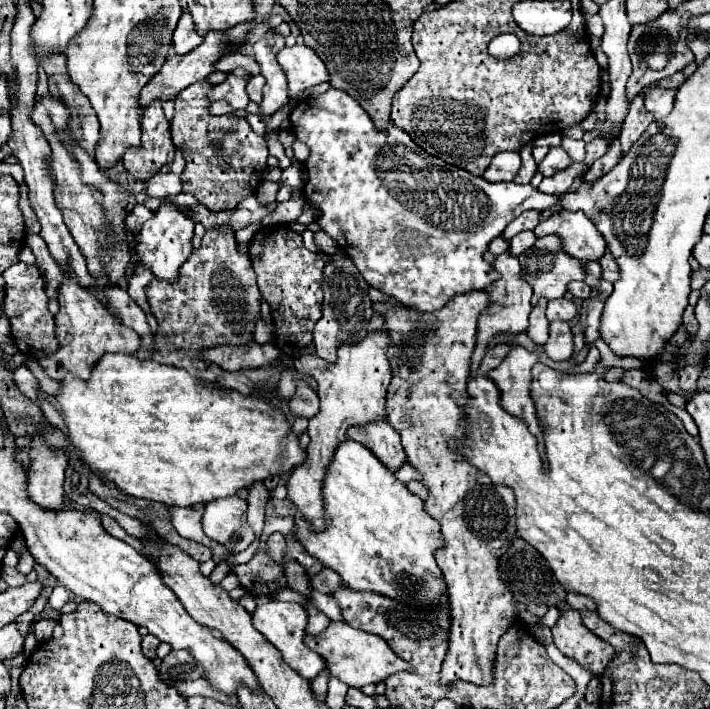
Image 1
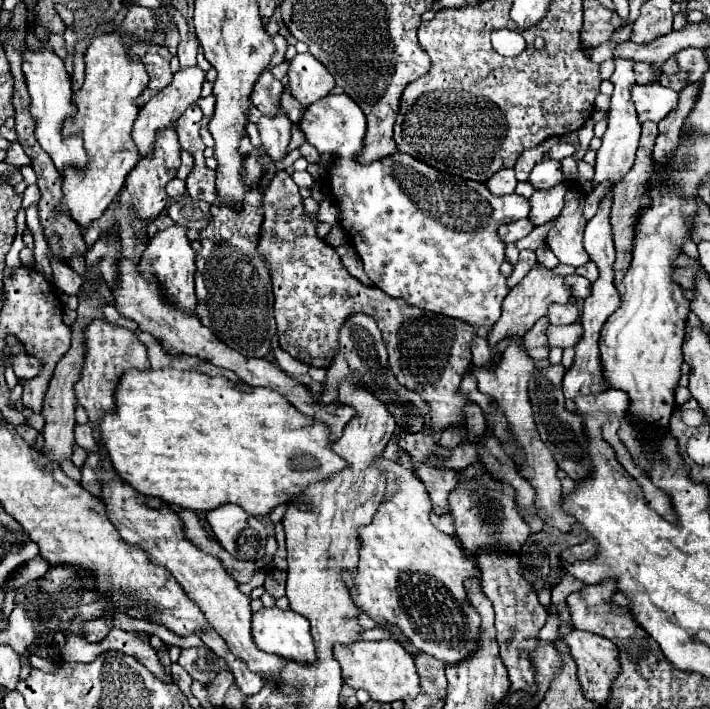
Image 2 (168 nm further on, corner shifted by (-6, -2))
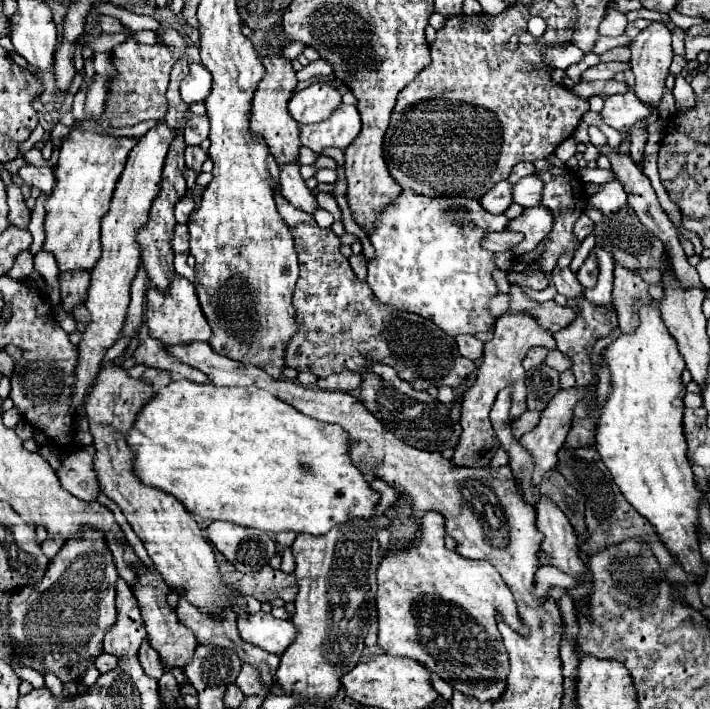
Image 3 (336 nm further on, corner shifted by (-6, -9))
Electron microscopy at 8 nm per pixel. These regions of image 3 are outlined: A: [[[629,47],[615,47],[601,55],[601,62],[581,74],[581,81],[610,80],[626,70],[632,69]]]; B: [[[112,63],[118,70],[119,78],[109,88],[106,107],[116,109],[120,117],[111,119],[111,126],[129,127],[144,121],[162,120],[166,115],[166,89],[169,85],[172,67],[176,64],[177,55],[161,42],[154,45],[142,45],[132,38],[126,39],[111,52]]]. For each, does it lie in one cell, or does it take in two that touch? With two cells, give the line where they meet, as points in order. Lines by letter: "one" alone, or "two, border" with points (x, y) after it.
A: two, border (629, 61), (610, 60), (601, 62)
B: one

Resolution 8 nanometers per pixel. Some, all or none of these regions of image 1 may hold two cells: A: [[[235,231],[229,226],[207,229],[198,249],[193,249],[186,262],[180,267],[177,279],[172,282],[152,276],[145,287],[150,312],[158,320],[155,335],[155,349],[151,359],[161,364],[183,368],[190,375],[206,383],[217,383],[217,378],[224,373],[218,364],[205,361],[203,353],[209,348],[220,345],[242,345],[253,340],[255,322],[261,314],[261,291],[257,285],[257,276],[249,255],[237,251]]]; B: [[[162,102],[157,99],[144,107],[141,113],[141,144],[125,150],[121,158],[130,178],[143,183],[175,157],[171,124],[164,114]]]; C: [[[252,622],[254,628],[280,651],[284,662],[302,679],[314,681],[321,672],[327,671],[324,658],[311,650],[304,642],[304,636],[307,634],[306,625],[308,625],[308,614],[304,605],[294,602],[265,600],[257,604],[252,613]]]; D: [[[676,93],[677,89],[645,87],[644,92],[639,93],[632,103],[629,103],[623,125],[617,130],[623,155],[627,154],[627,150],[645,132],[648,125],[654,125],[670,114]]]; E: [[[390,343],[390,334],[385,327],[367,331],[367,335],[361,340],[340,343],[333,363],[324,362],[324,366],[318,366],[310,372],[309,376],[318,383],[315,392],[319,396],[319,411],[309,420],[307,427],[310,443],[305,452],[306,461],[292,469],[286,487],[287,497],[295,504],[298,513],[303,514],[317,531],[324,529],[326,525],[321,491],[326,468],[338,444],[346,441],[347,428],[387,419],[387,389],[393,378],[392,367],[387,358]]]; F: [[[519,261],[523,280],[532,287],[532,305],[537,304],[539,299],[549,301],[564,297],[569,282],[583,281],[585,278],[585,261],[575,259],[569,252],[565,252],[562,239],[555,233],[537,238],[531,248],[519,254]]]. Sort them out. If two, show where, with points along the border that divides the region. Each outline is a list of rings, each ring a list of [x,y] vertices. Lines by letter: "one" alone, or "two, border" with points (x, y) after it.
A: one
B: one
C: one
D: two, border (644, 92), (644, 107), (656, 121)
E: one
F: one

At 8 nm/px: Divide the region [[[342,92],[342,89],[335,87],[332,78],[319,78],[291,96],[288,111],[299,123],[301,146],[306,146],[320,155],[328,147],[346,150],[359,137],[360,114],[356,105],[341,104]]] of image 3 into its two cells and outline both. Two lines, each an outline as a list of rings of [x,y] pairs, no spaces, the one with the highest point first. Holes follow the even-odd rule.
[[[319,78],[291,96],[288,102],[290,116],[299,125],[324,121],[341,105],[342,92],[335,87],[332,78]]]
[[[341,104],[328,119],[299,125],[301,146],[320,155],[328,147],[346,150],[359,137],[361,117],[356,105]]]

